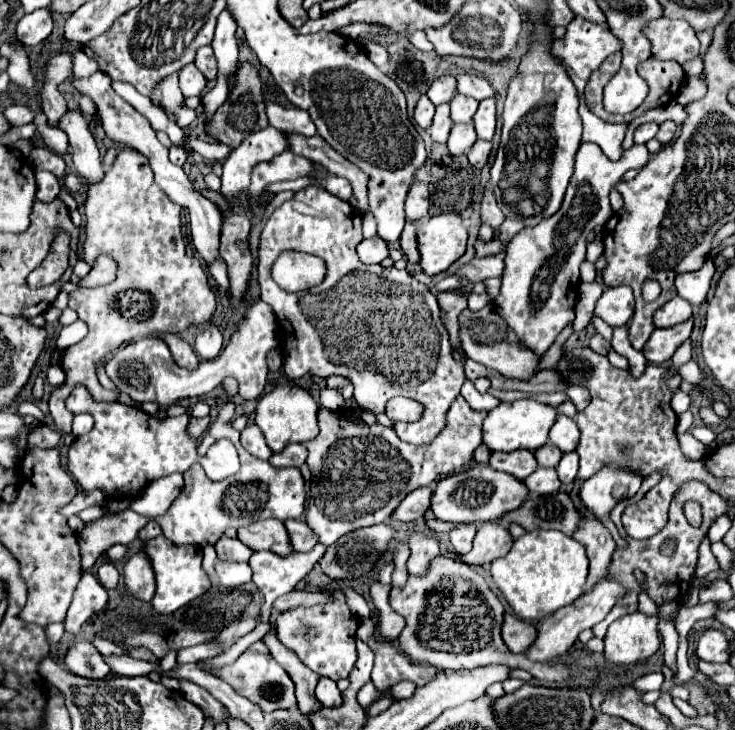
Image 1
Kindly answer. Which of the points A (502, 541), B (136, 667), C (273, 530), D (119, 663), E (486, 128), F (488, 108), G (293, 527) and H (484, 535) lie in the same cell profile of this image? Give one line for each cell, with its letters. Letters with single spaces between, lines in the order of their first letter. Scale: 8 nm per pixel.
A H
B D
C
E F
G

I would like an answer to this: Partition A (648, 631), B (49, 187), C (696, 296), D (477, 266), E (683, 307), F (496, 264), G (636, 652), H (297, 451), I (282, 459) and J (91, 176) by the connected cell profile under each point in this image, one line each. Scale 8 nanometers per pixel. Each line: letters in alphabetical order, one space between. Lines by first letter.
A G
B
C
D F
E
H I
J

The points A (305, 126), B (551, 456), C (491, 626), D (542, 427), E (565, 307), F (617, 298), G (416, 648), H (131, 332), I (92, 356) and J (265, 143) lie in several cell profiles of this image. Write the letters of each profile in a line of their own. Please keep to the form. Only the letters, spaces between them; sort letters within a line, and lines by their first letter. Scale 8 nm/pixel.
A
B
C G
D
E
F
H I
J

